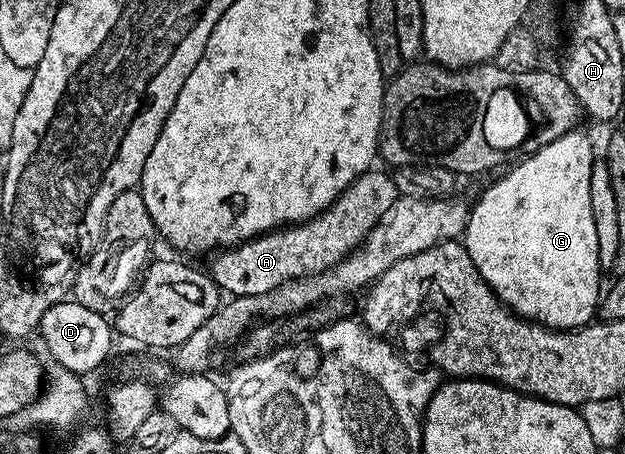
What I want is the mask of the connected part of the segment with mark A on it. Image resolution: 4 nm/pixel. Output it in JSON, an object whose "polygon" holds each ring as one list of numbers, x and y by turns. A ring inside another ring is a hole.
{"polygon":[[378,167,360,174,347,189,343,189,342,194,318,216,312,220,299,223,297,225,287,225,276,229,272,233,262,233,250,241,244,241,241,245,235,245,229,249,224,249,213,254,214,262,208,266,208,272,214,278,214,282,223,294,235,297,259,297,265,293,271,293,274,289,279,289,284,283,296,281,300,277,311,277,317,273,323,273,325,269,330,269,336,263,340,263,347,255,354,252,367,235,376,227,378,220,392,207,392,203,398,200,400,194,393,176,388,172,381,173]]}

